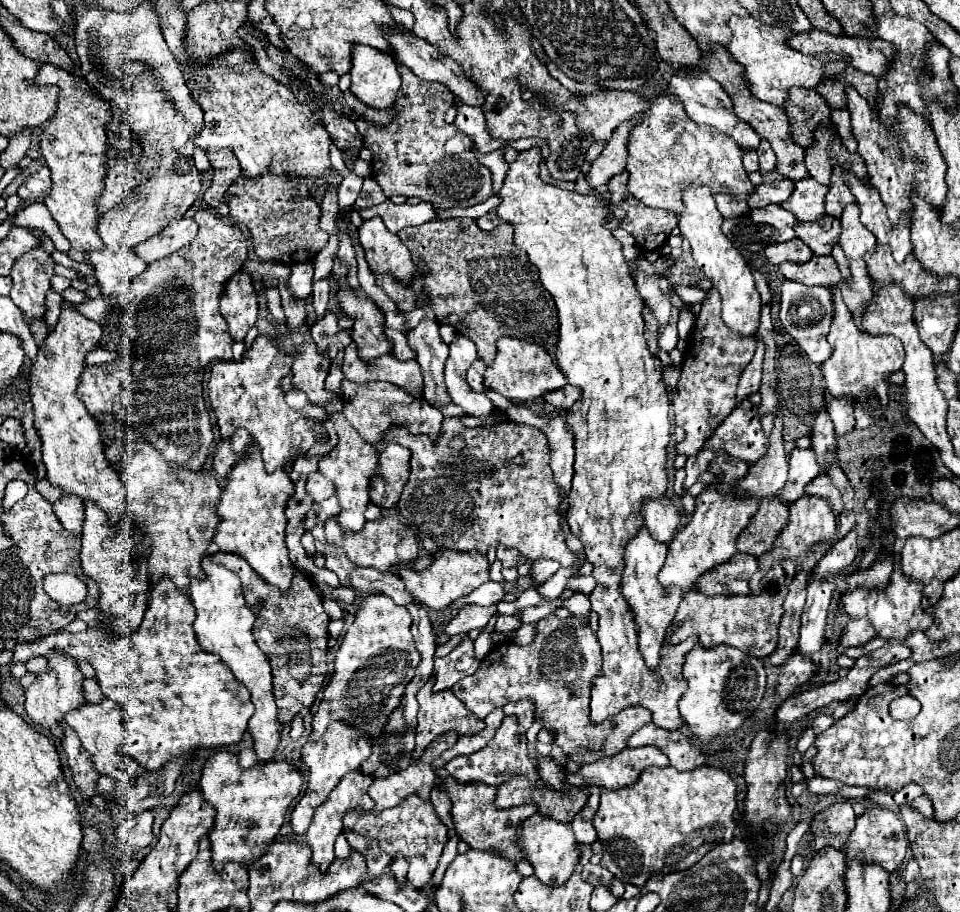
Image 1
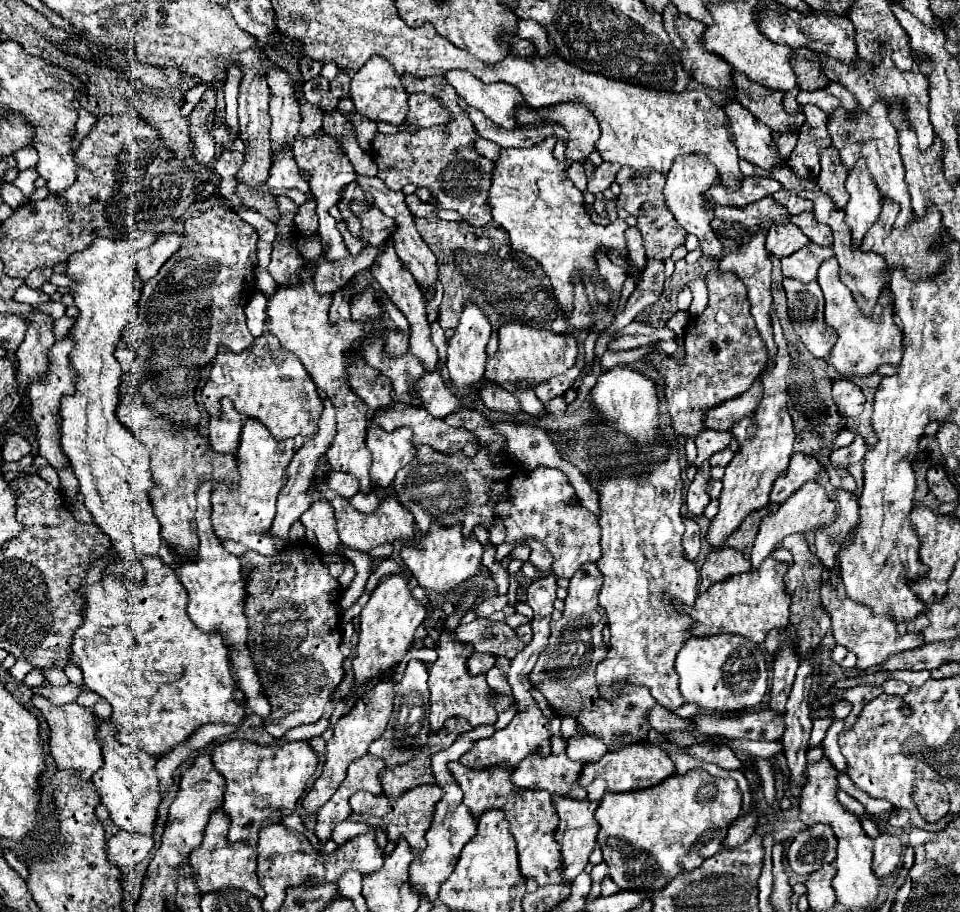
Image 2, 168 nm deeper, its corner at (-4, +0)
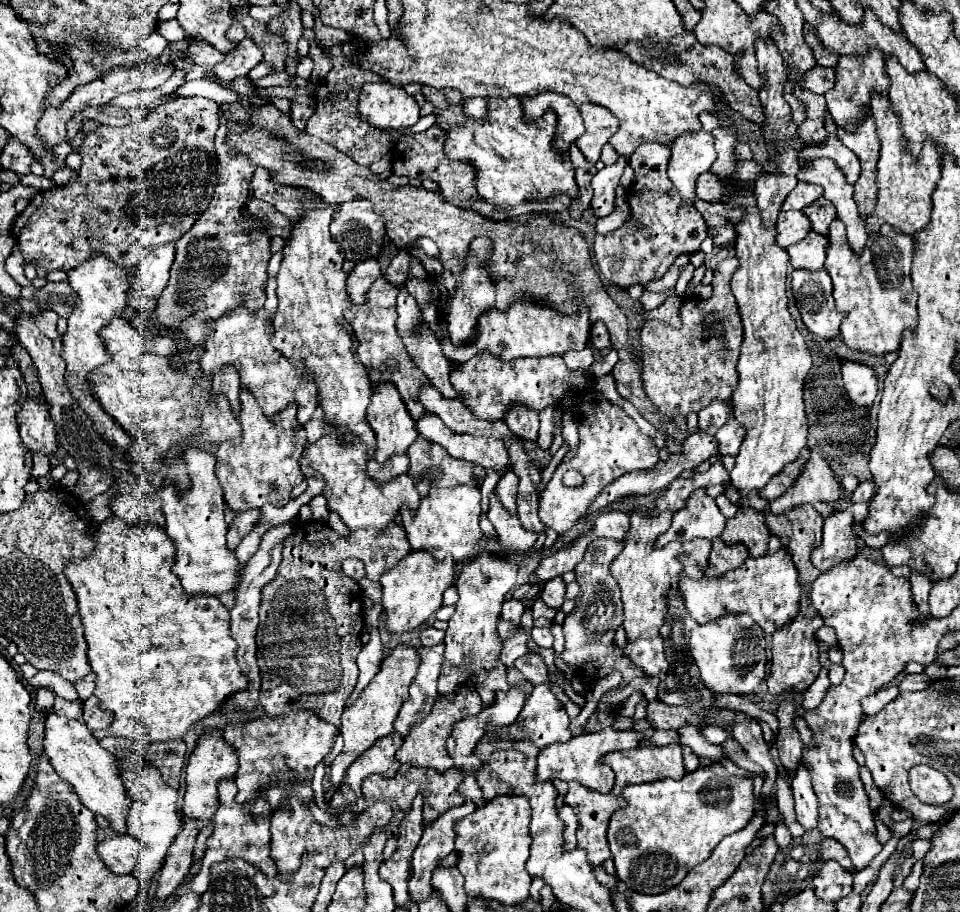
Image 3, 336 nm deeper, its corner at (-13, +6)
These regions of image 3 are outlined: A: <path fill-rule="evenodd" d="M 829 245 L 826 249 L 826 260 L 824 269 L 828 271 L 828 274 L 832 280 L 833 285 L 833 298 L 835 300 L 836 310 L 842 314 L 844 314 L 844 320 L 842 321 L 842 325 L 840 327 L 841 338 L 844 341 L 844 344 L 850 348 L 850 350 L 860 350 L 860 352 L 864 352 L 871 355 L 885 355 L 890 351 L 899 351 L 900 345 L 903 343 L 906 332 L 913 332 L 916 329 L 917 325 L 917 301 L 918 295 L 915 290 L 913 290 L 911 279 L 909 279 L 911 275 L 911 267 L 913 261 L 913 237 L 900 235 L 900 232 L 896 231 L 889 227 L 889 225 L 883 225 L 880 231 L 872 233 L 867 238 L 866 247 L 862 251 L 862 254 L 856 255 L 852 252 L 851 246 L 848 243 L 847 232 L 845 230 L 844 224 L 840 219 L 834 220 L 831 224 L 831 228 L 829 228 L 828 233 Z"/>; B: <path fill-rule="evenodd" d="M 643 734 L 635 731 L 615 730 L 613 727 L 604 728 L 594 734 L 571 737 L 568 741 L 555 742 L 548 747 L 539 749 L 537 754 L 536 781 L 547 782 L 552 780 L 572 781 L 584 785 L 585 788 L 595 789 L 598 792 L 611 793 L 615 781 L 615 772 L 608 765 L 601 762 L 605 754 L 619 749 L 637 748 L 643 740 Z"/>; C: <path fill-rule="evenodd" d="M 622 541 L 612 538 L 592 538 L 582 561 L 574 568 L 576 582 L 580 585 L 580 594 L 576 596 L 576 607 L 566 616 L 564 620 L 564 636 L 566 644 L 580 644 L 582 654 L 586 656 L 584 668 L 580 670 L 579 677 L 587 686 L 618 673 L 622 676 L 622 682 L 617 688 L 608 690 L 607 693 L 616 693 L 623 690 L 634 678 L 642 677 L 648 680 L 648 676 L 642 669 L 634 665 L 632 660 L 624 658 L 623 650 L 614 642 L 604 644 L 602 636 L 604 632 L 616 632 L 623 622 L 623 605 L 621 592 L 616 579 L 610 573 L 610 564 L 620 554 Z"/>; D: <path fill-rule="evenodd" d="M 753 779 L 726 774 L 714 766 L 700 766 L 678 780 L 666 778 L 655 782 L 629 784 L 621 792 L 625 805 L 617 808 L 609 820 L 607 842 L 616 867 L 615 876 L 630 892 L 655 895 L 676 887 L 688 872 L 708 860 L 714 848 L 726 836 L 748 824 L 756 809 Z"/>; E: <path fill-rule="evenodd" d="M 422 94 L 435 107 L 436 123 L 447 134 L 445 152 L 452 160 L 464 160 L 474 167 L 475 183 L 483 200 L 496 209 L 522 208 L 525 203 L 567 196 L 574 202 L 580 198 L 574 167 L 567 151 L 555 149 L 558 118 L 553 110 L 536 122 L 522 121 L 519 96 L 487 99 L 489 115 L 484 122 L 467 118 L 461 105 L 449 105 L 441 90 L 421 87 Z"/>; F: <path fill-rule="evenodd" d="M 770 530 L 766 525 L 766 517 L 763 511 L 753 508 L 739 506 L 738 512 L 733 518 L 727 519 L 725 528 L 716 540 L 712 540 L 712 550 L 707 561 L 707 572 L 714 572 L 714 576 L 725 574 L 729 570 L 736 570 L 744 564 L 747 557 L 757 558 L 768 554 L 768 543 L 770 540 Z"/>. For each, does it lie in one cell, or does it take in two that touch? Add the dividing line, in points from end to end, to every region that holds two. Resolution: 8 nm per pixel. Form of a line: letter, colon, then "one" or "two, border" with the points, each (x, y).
A: one
B: one
C: one
D: one
E: one
F: two, border (719, 536), (728, 544), (739, 541), (750, 556)

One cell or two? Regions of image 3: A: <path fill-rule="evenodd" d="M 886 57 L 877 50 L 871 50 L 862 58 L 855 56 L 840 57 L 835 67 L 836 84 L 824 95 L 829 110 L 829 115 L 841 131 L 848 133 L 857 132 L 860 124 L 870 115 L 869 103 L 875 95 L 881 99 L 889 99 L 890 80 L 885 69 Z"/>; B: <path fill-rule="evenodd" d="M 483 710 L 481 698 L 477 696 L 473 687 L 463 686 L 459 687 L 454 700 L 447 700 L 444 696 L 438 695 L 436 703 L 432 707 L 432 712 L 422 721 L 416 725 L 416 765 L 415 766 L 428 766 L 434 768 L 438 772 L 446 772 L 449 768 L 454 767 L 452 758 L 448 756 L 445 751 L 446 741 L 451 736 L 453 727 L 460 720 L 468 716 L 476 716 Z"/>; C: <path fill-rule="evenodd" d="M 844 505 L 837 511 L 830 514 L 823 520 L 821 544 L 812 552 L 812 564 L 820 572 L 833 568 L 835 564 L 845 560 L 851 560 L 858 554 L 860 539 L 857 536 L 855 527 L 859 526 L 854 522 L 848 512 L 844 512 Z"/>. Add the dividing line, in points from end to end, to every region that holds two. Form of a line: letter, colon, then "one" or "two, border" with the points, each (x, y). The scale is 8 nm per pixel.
A: one
B: one
C: one

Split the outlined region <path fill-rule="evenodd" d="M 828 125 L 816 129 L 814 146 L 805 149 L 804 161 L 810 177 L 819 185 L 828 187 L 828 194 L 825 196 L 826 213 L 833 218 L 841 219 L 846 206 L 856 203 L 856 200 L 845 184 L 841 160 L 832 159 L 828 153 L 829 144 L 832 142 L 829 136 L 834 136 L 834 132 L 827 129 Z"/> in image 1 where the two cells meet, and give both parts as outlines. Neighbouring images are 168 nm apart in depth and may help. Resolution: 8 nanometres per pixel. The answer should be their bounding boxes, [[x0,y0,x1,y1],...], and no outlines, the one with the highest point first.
[[804,124,834,187],[825,159,856,219]]

